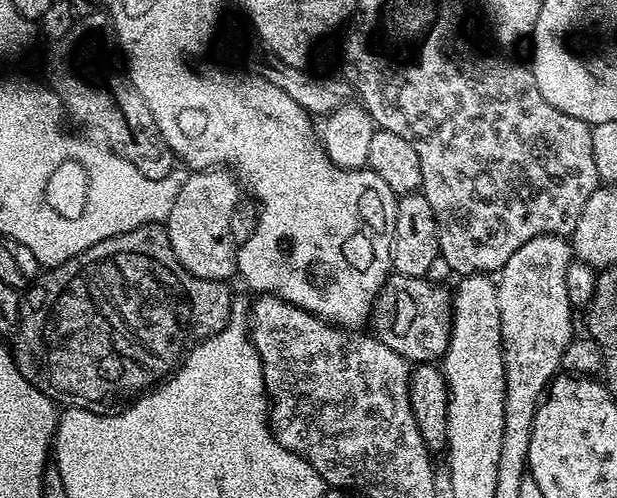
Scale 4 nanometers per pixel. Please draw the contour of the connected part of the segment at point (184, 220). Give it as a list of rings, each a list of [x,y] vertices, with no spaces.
[[[210,168],[200,172],[190,173],[190,178],[187,177],[182,181],[179,192],[173,201],[173,207],[167,219],[167,229],[169,231],[169,247],[175,252],[177,260],[183,264],[183,268],[187,268],[197,278],[210,278],[216,282],[225,282],[229,277],[234,277],[237,268],[237,250],[235,249],[235,242],[233,246],[233,234],[229,231],[229,221],[233,218],[233,209],[237,206],[237,190],[239,191],[239,183],[232,173],[225,168]]]

